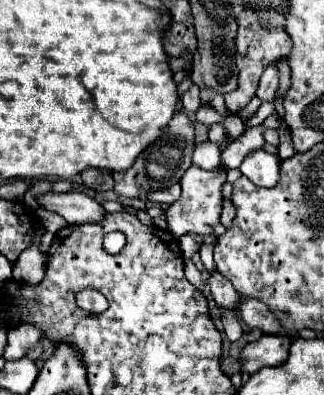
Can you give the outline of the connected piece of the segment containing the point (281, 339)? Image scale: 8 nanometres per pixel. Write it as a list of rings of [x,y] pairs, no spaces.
[[[262,336],[242,350],[240,362],[248,374],[264,366],[280,366],[288,360],[288,348],[292,340],[288,336]]]

